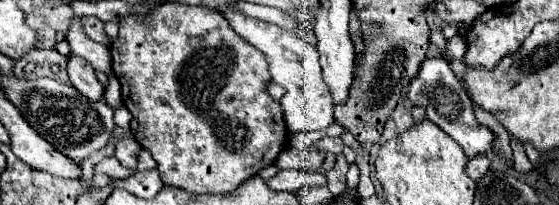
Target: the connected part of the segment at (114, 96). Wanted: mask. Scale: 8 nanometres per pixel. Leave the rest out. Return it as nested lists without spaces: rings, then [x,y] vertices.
[[[112,72],[108,74],[108,86],[106,86],[106,92],[104,92],[104,100],[112,110],[118,110],[120,104],[122,104],[122,100],[120,100],[120,84],[118,84],[118,80],[116,80],[116,76]]]

